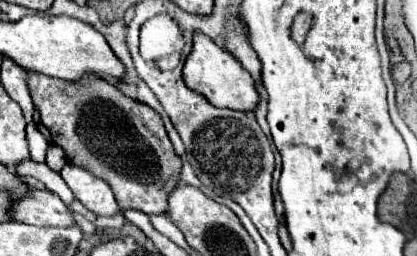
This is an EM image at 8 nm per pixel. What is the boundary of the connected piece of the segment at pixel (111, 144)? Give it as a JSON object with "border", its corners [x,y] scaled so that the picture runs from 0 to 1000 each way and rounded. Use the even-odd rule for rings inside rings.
{"border":[[[72,281],[67,336],[72,336],[82,414],[96,438],[101,484],[125,523],[125,555],[158,594],[163,633],[177,633],[182,648],[216,664],[230,695],[245,695],[269,734],[293,813],[341,820],[355,844],[403,828],[403,766],[432,703],[436,633],[417,594],[417,570],[398,523],[384,445],[374,445],[360,414],[297,375],[264,320],[225,297],[206,297],[192,320],[158,320],[158,313]]]}

